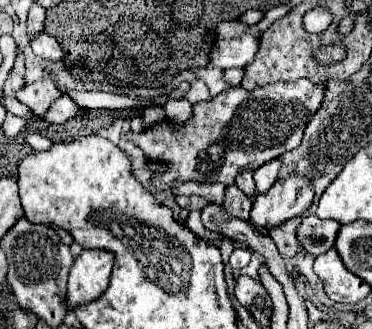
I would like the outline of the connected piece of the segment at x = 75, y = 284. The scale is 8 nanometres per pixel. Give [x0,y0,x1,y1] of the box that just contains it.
[68,249,114,309]

